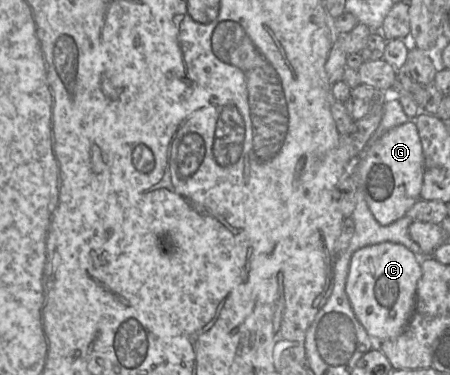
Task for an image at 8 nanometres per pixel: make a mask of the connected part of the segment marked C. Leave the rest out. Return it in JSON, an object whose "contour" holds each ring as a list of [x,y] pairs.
{"contour":[[[383,242],[353,253],[346,294],[358,321],[376,342],[393,339],[403,332],[415,310],[417,283],[421,276],[420,257],[404,245]]]}

